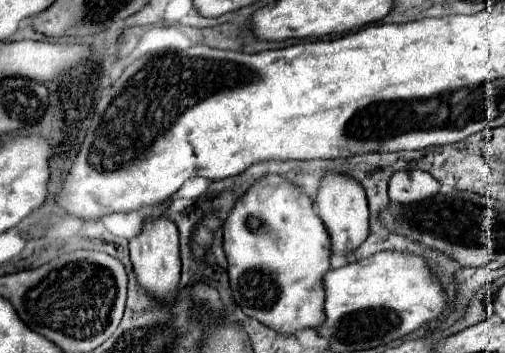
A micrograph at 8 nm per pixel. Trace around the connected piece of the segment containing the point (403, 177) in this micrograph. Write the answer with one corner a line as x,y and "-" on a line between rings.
398,171
390,179
390,201
396,205
408,205
414,201
430,199
438,193
440,183
424,171

